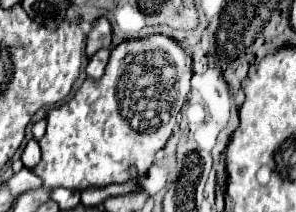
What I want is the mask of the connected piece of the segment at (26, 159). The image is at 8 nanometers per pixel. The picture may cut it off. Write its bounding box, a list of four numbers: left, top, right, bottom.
[21,139,41,167]

